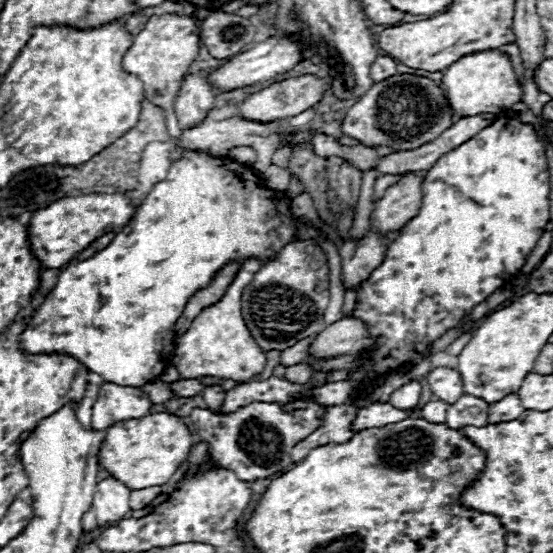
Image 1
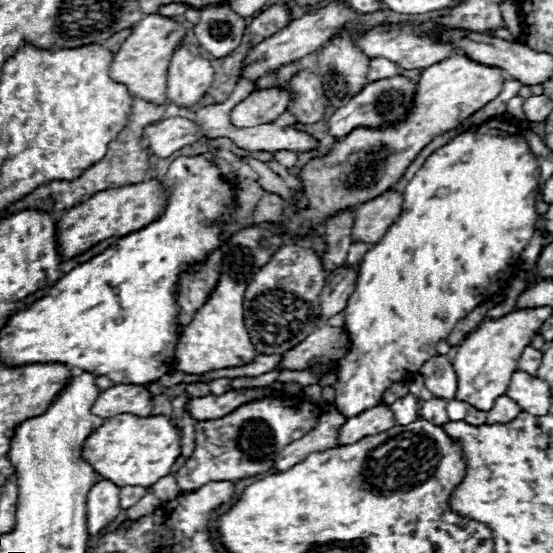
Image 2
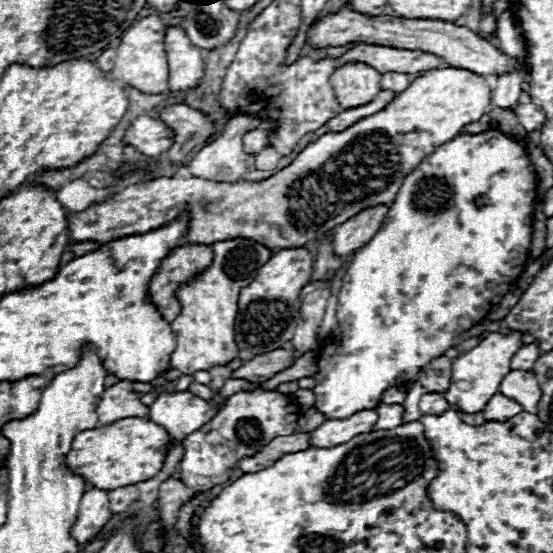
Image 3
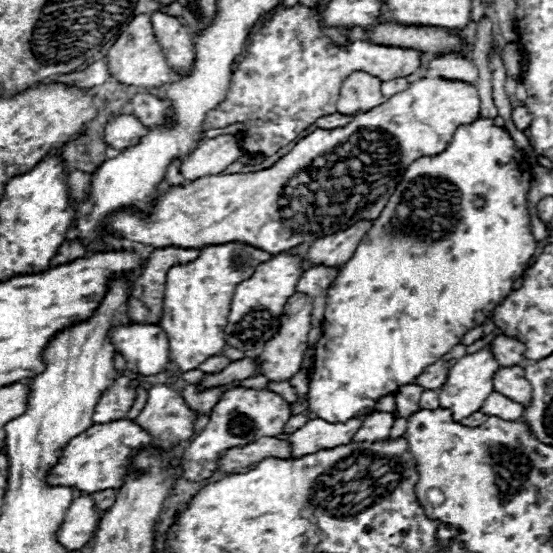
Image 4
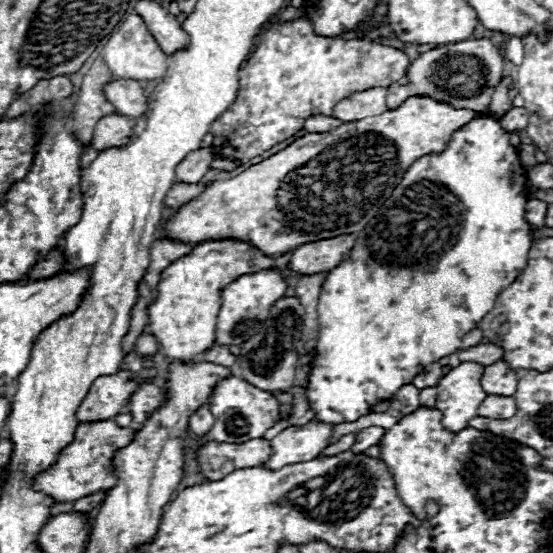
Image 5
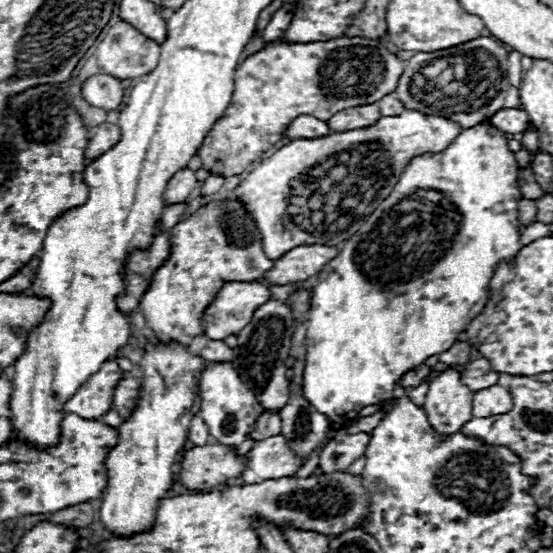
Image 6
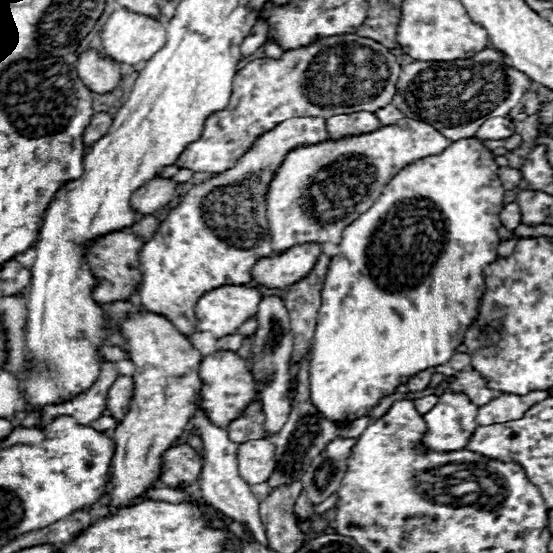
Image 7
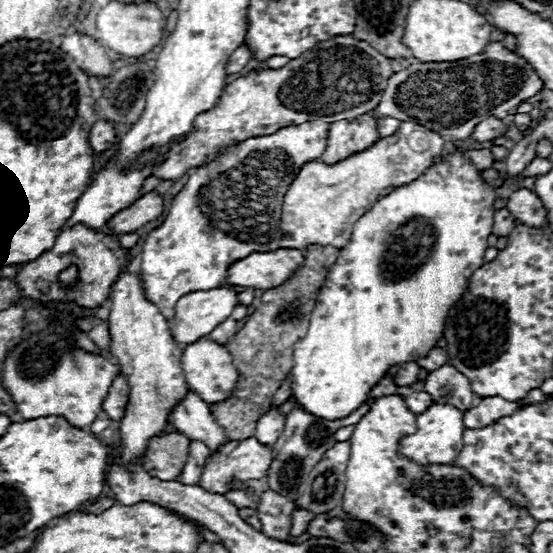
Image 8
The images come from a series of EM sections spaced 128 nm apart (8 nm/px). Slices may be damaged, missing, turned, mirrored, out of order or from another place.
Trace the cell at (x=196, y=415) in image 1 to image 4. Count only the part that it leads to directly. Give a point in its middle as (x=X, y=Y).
(x=243, y=415)

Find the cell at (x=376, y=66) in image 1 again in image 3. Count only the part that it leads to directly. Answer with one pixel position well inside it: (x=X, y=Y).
(x=397, y=82)

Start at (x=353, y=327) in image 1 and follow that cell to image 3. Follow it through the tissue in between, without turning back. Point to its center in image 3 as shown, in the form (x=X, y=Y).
(x=263, y=368)

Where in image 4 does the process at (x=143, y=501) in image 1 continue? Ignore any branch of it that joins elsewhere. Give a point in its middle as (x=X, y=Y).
(x=103, y=499)

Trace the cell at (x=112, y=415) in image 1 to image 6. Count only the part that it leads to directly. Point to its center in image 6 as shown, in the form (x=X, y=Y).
(x=95, y=399)

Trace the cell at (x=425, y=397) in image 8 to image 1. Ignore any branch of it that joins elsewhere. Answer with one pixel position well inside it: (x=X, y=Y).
(x=435, y=411)

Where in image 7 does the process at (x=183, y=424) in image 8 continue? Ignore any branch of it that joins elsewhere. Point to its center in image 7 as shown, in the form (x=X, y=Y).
(x=219, y=478)

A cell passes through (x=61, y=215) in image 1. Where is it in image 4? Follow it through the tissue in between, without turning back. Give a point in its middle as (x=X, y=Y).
(x=333, y=177)

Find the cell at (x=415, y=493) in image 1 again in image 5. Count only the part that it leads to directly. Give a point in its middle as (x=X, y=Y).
(x=231, y=526)

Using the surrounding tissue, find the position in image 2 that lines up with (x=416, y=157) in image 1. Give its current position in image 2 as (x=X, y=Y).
(x=411, y=157)

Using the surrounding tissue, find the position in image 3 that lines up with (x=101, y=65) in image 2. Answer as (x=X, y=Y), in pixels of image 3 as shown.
(x=107, y=63)

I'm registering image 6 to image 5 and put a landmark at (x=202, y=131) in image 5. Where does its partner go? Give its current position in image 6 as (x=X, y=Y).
(x=199, y=132)

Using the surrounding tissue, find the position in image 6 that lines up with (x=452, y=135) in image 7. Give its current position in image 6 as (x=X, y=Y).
(x=455, y=132)

